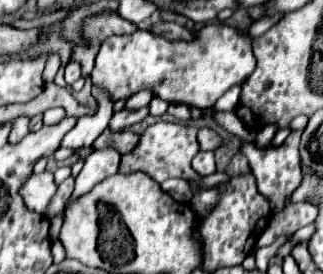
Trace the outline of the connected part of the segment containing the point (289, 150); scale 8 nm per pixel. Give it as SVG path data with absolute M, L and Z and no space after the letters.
M293 131L281 147L267 147L267 149L257 149L253 143L245 141L241 145L241 153L249 159L251 171L257 177L259 191L271 199L273 211L279 211L285 205L285 199L295 191L295 187L301 183L301 161L299 161L299 137L301 131Z

